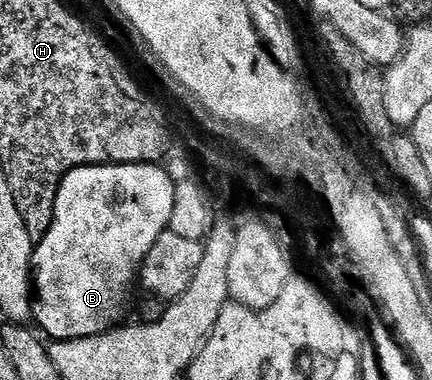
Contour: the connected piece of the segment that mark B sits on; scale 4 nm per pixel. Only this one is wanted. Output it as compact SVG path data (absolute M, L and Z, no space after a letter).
M137 162L135 166L79 166L62 180L50 228L32 252L34 302L44 314L64 314L63 337L89 338L104 334L121 321L128 293L138 282L140 265L172 224L177 183L160 164Z

